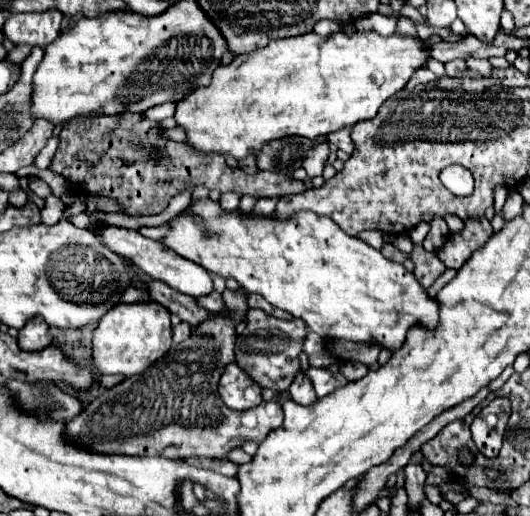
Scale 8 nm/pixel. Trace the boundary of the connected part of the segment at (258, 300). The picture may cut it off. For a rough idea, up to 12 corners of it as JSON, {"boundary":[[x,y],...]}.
{"boundary":[[251,293],[251,309],[263,309],[277,319],[293,319],[293,315],[269,305],[261,295]]}

